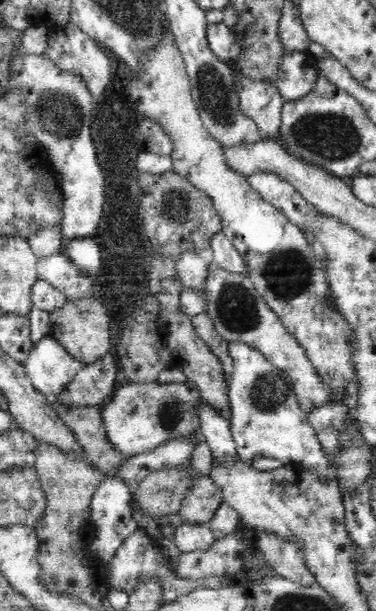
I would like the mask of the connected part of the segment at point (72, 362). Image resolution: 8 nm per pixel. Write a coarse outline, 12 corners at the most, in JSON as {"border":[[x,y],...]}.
{"border":[[50,335],[22,364],[56,398],[85,365]]}

